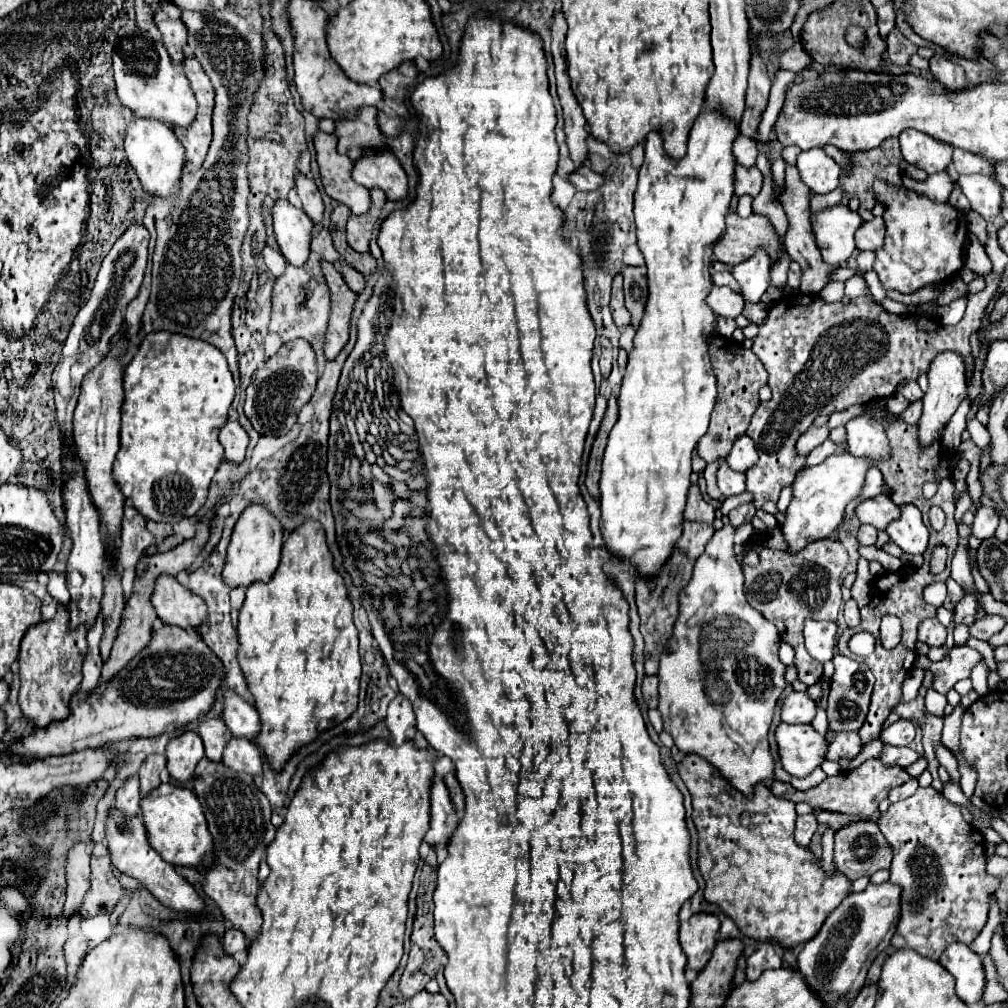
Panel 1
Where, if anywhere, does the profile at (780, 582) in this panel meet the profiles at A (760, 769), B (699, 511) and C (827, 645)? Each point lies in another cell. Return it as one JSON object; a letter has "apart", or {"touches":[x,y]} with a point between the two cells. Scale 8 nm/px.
{"A":{"touches":[757,608]},"B":"apart","C":{"touches":[804,639]}}

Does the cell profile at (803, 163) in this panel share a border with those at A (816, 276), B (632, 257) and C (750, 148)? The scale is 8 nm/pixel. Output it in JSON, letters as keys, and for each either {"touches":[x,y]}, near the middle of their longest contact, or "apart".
{"A":{"touches":[802,179]},"B":"apart","C":"apart"}

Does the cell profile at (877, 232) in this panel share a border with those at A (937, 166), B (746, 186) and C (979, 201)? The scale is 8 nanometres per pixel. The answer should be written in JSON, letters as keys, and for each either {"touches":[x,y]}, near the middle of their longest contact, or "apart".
{"A":"apart","B":"apart","C":"apart"}

